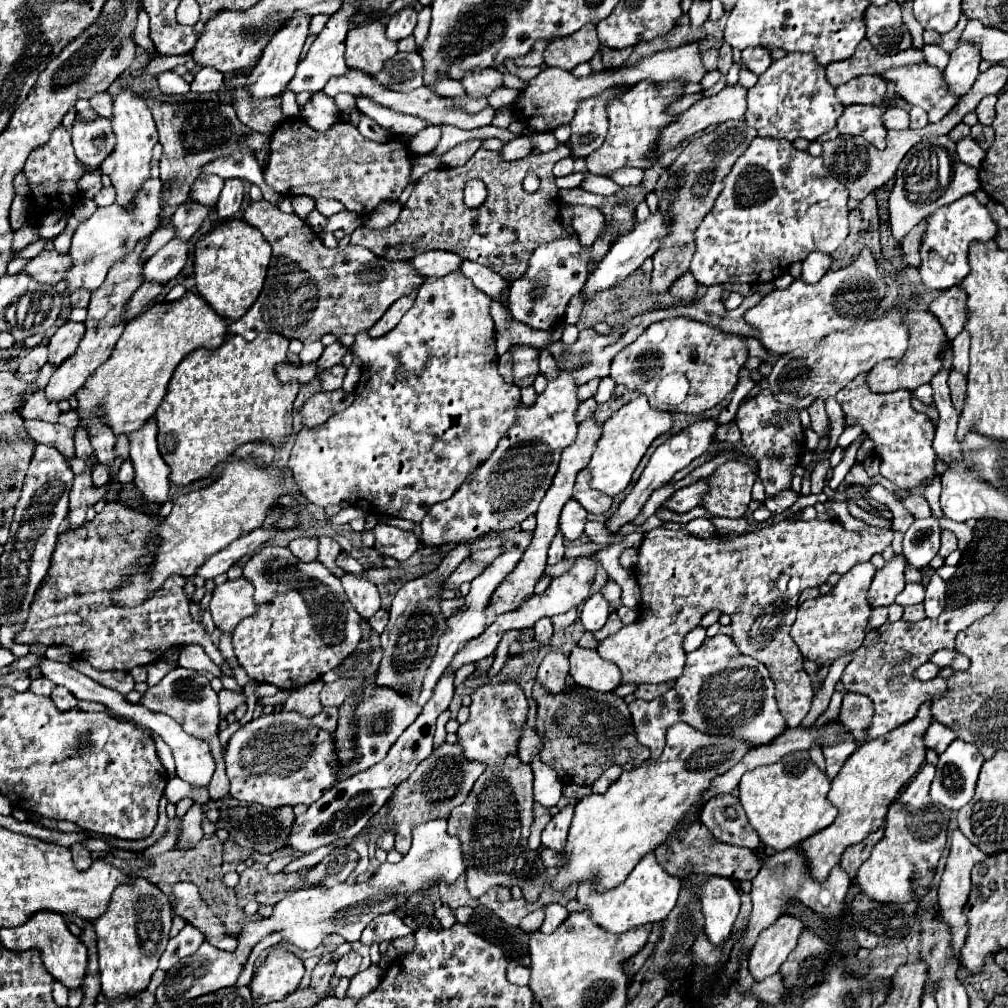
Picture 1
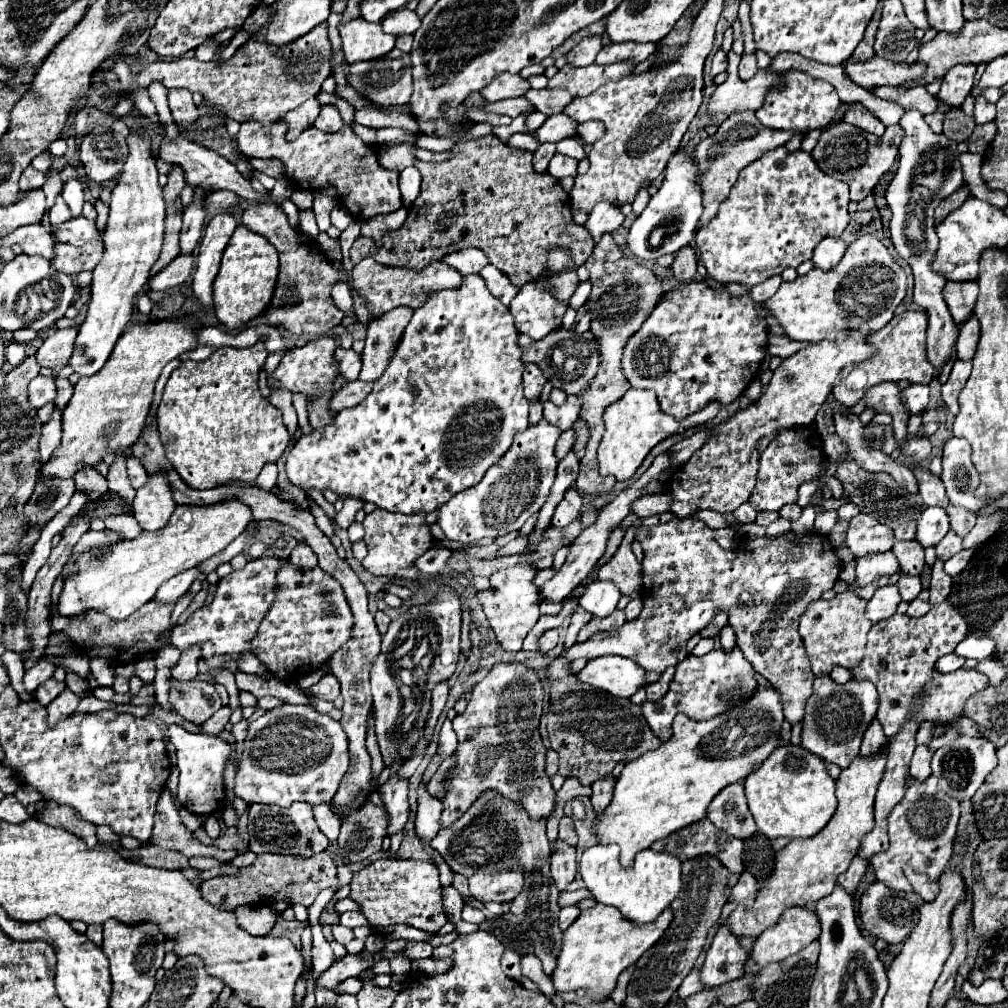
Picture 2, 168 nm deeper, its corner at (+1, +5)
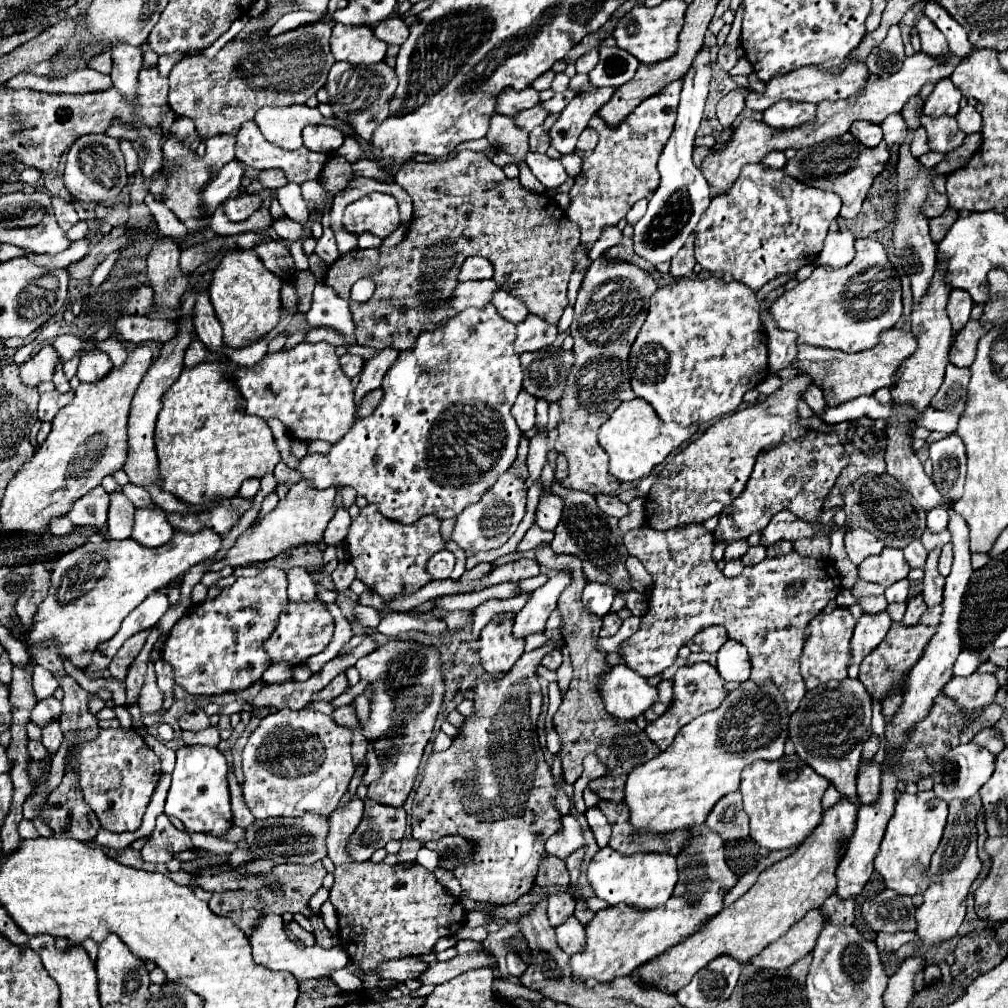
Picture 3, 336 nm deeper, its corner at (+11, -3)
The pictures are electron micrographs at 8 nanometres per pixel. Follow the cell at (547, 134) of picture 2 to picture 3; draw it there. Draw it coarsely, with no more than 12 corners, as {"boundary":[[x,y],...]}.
{"boundary":[[614,91],[576,95],[548,133],[560,153],[576,149],[578,135]]}

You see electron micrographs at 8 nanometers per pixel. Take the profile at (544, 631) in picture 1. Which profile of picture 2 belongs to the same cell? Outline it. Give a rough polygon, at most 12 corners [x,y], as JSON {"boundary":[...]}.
{"boundary":[[558,629],[540,637],[540,651],[548,653],[558,645]]}

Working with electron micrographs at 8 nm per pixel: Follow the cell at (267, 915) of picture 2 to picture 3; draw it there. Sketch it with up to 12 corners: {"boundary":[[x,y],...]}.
{"boundary":[[280,915],[250,933],[256,963],[298,983],[350,963],[342,947],[298,947]]}

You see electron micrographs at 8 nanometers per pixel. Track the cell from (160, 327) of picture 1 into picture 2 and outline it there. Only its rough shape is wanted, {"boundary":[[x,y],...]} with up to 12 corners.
{"boundary":[[194,319],[142,323],[80,377],[62,441],[40,469],[82,465],[140,437],[168,361],[196,347]]}

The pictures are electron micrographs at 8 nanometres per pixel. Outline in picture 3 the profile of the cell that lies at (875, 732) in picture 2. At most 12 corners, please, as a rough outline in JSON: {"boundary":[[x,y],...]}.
{"boundary":[[880,763],[860,765],[856,783],[862,803],[878,799]]}

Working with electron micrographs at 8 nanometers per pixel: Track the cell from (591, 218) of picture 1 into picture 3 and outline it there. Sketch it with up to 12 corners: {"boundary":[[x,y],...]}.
{"boundary":[[588,267],[558,405],[566,489],[614,495],[598,427],[634,399],[630,347],[658,283]]}

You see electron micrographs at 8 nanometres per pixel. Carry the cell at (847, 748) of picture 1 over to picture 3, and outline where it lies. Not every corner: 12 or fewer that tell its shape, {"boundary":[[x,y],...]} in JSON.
{"boundary":[[858,679],[806,691],[788,737],[804,763],[856,801],[872,735]]}

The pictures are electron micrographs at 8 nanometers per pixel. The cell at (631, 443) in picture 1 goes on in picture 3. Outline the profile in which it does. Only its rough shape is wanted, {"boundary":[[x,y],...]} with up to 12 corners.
{"boundary":[[642,399],[620,403],[598,443],[620,483],[648,477],[698,425],[658,419]]}

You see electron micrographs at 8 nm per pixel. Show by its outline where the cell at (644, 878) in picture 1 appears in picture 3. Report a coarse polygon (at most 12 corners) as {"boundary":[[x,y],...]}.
{"boundary":[[600,849],[586,869],[598,899],[646,911],[678,881],[666,853]]}

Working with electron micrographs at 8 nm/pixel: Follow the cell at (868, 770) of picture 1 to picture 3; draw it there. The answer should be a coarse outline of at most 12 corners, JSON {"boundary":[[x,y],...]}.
{"boundary":[[842,795],[792,855],[666,949],[668,993],[710,959],[746,963],[836,889],[858,803]]}

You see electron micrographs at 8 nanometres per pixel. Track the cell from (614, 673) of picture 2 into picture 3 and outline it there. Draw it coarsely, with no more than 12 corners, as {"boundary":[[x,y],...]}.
{"boundary":[[626,665],[598,675],[606,711],[634,719],[658,697]]}

